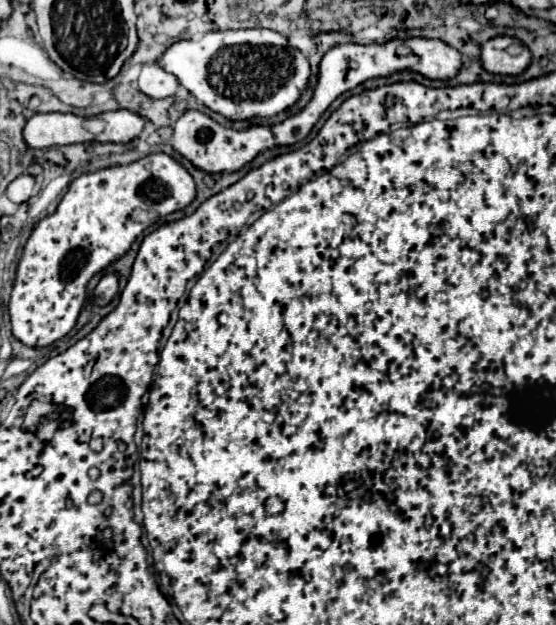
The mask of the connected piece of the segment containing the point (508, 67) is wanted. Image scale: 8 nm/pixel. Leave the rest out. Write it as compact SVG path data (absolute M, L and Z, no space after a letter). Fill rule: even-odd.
M493 37L481 45L481 67L489 73L517 75L531 61L529 49L515 37Z

